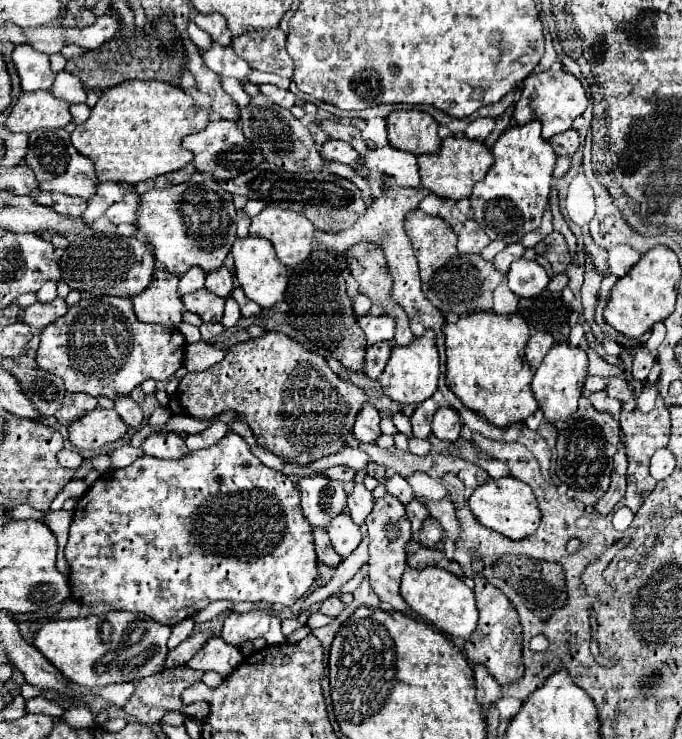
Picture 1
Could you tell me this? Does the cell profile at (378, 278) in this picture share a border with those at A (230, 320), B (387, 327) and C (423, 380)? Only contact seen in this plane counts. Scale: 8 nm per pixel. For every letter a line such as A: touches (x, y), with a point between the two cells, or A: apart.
A: apart
B: touches (395, 324)
C: touches (403, 345)

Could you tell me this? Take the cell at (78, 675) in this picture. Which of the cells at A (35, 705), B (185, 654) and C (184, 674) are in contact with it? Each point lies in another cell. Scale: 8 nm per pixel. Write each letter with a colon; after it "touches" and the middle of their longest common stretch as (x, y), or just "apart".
A: apart
B: touches (163, 659)
C: touches (148, 675)

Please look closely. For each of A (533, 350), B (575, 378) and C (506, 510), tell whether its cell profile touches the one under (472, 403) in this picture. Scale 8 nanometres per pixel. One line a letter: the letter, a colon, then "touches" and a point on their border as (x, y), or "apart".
A: touches (525, 355)
B: touches (532, 391)
C: apart

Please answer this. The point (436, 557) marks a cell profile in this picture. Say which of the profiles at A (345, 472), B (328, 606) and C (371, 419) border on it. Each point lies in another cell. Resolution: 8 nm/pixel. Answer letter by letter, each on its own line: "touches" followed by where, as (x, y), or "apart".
A: apart
B: apart
C: apart

